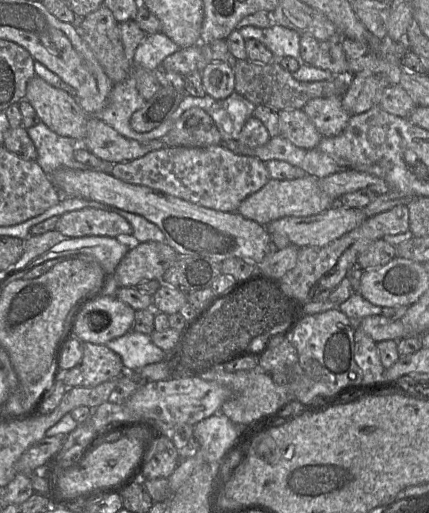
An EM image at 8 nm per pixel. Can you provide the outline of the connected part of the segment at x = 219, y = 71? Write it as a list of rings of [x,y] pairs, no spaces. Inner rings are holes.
[[[208,62],[201,71],[202,84],[208,95],[223,100],[235,92],[235,74],[227,62]]]

